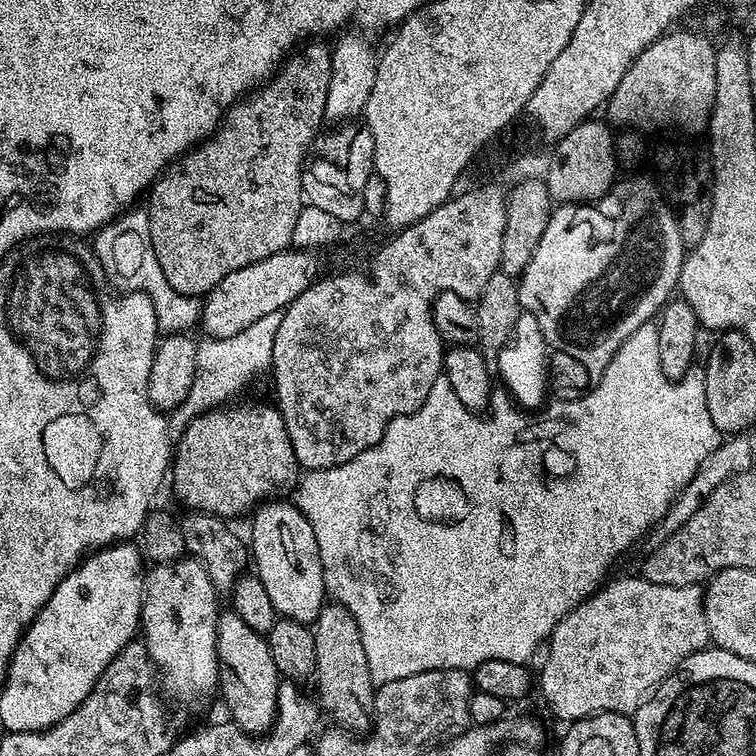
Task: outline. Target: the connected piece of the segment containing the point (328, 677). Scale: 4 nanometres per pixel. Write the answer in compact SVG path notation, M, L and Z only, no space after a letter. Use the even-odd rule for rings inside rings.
M335 602L325 603L324 608L318 614L316 623L312 628L312 637L314 638L314 650L316 651L316 670L314 673L314 681L316 680L316 690L320 694L318 695L318 704L325 713L328 712L332 715L333 725L339 726L343 731L349 734L367 734L372 731L374 727L374 717L376 714L376 690L377 685L374 683L372 675L370 674L370 666L366 662L366 649L362 646L362 634L358 630L358 622L354 622L354 614L350 614L348 608L344 608L342 605Z

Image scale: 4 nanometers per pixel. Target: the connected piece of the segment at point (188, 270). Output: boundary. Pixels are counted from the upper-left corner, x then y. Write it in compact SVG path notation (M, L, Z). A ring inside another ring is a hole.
M324 42L305 43L303 47L289 55L271 80L259 85L255 90L237 100L225 112L219 128L204 143L196 145L189 152L185 152L177 160L172 161L154 181L146 196L146 201L148 200L146 211L150 218L150 242L154 246L154 254L158 254L158 266L162 266L162 274L166 274L166 282L170 282L170 286L175 292L180 293L181 296L203 297L211 288L218 286L218 282L222 282L222 278L226 278L226 274L247 264L258 262L262 258L270 258L270 254L285 251L292 244L294 226L298 223L298 214L306 206L304 187L302 186L306 161L317 143L316 131L319 130L320 124L325 123L324 115L326 114L326 96L330 91L331 65L332 48L329 45L324 45Z

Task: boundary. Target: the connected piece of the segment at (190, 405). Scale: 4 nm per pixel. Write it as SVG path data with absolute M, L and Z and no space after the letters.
M249 330L242 334L234 334L230 338L204 338L197 343L198 370L194 374L194 386L190 386L190 394L186 394L186 402L178 406L168 416L168 431L172 434L183 432L185 426L202 413L212 408L227 405L235 392L240 392L260 371L267 369L272 363L274 350L274 331Z

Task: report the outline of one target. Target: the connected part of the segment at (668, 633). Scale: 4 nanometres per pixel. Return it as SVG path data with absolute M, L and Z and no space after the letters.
M643 575L620 576L610 584L605 583L603 587L592 593L588 599L580 603L558 626L553 630L546 644L548 657L544 660L544 669L540 672L540 688L544 691L544 700L552 707L552 712L563 722L575 722L584 720L587 716L597 716L599 712L616 712L619 716L631 717L652 695L658 690L658 686L675 669L676 665L682 663L690 654L701 652L703 648L709 647L710 639L707 630L706 614L704 613L704 591L699 584L690 586L658 586L654 582L645 580Z

